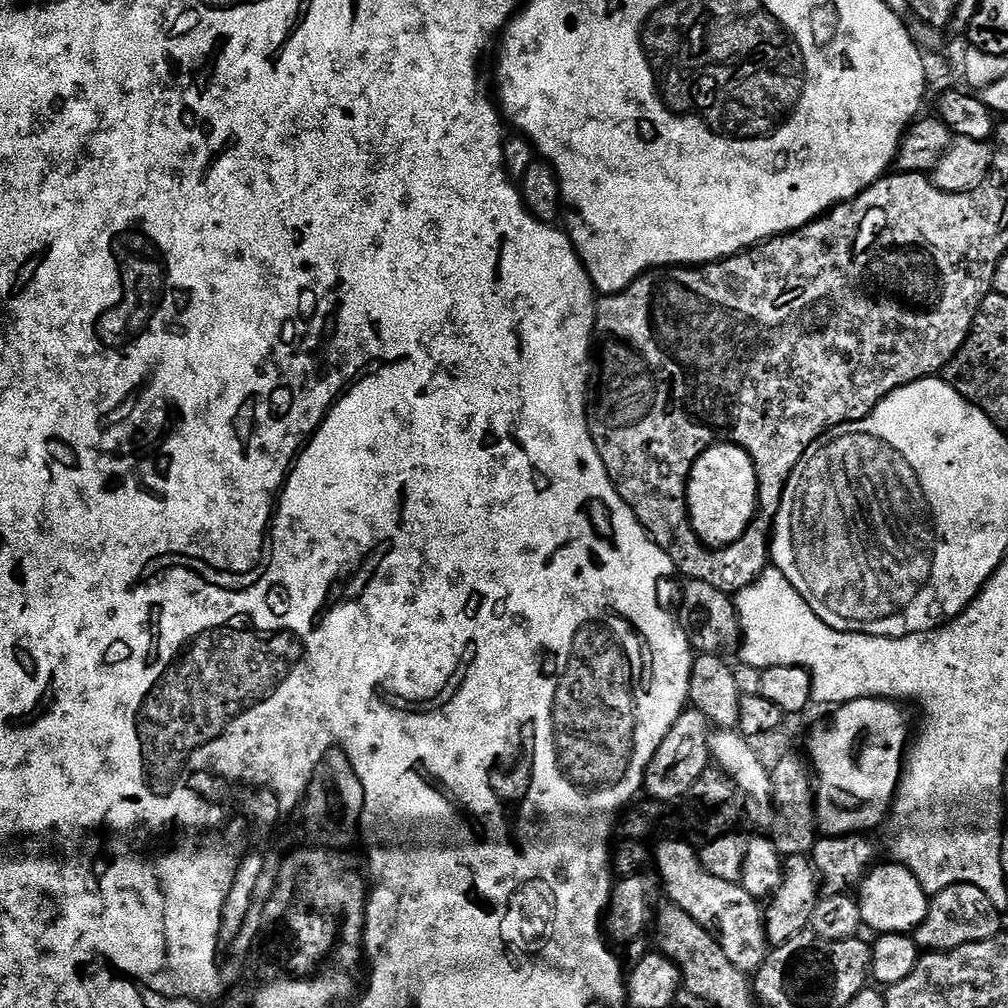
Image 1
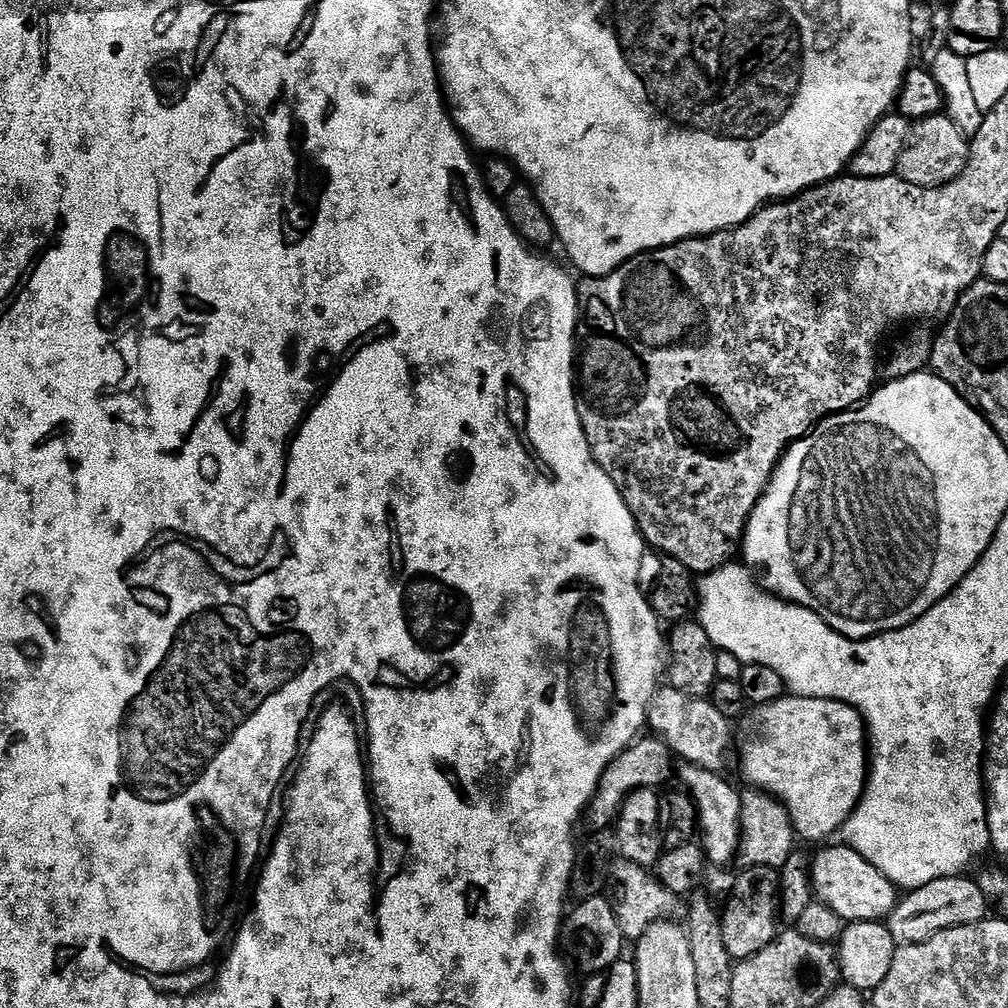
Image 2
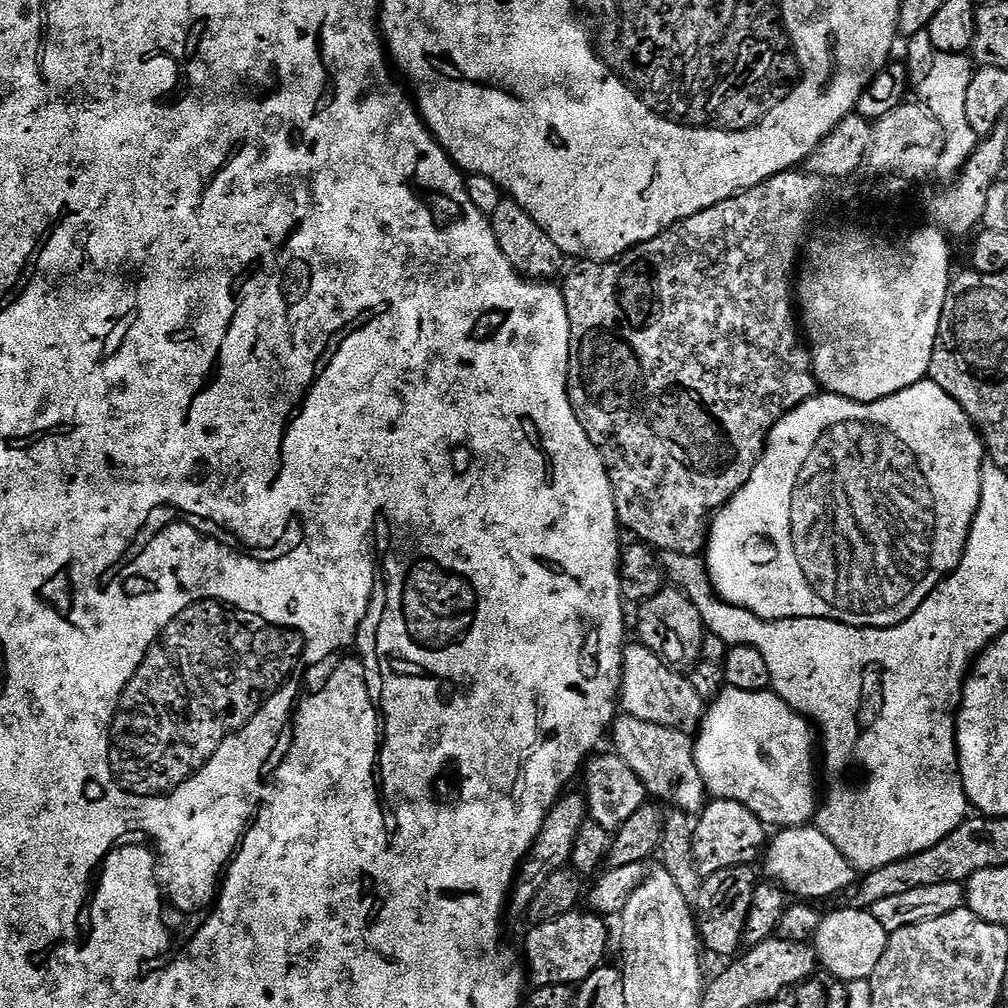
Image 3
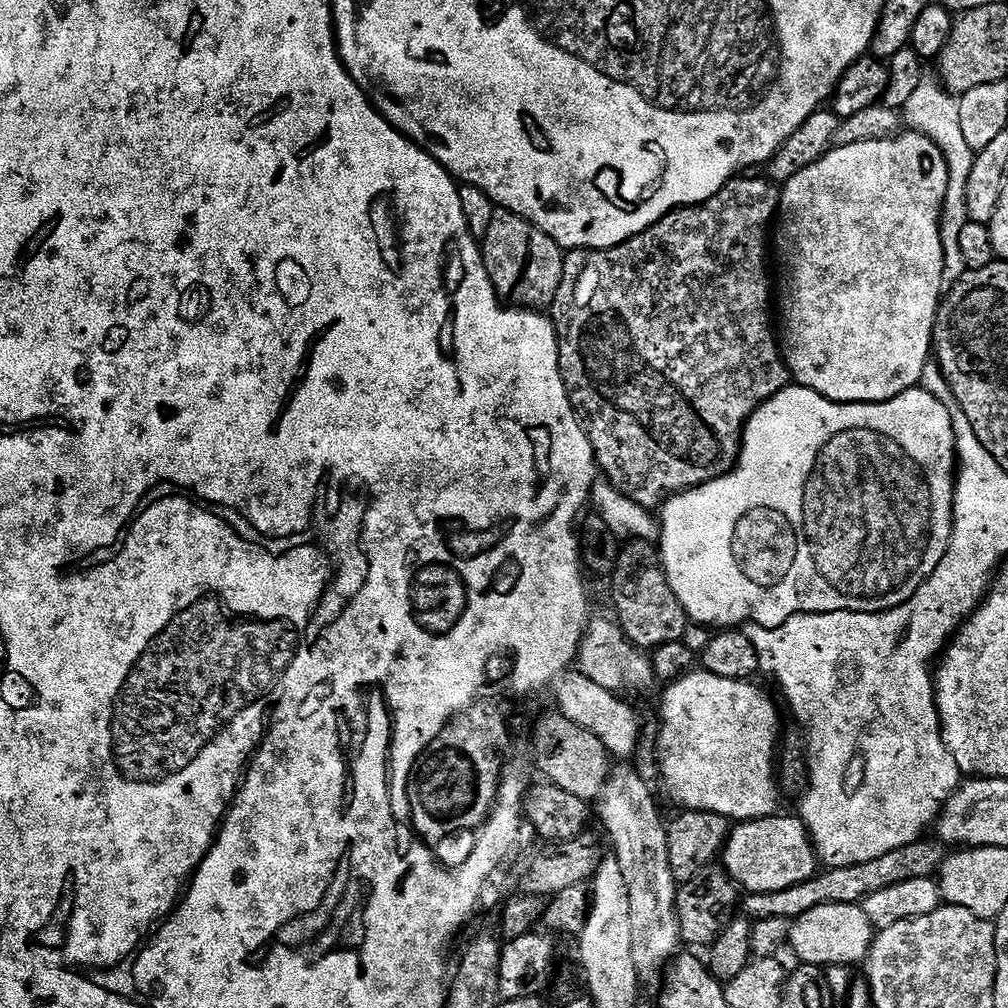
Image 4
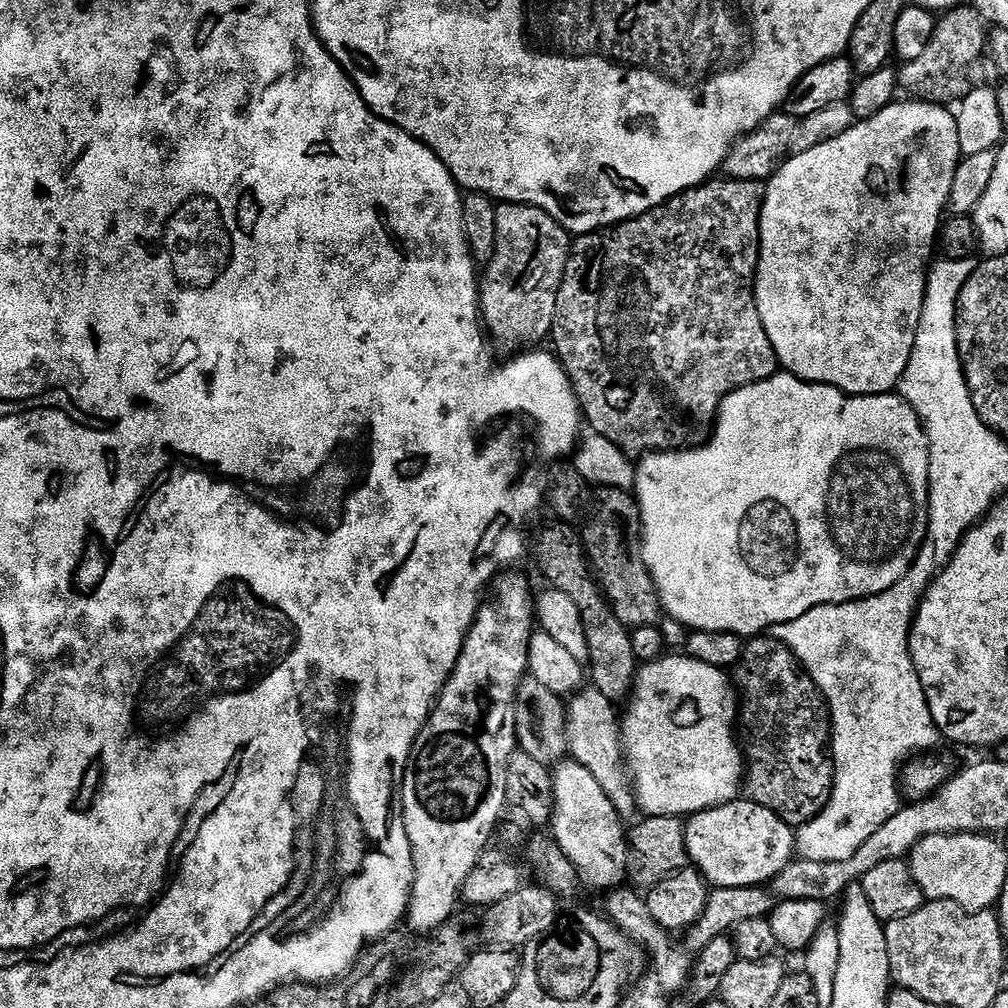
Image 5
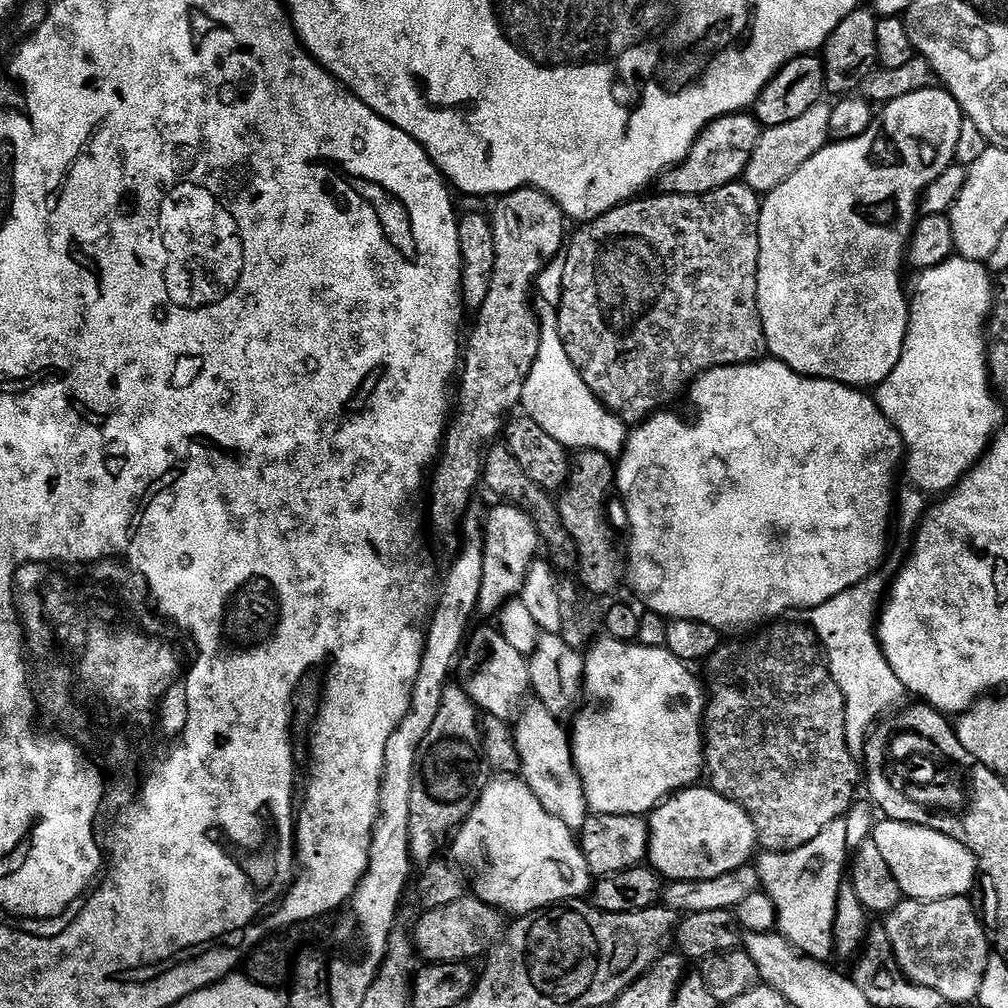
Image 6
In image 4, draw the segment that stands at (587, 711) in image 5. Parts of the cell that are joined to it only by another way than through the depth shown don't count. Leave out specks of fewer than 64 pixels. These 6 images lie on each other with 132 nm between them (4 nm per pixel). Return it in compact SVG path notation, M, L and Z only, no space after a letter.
M619 763L608 779L600 800L602 810L598 812L598 818L600 816L616 846L614 854L630 890L634 962L645 985L657 985L661 981L665 966L677 955L682 942L676 908L679 889L670 870L668 830L652 790L631 763Z

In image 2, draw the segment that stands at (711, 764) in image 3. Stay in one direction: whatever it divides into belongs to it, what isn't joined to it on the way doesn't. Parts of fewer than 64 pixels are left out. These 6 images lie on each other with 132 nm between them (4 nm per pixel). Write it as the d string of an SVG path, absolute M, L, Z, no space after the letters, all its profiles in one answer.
M785 694L782 699L775 700L769 704L755 705L743 717L742 723L738 728L738 764L740 760L740 772L749 781L751 787L760 789L761 792L770 792L776 799L784 803L784 808L792 818L792 824L796 827L796 835L801 841L804 840L824 840L820 842L828 842L832 835L839 833L843 829L844 824L850 818L850 814L860 804L860 799L864 797L864 786L868 778L868 769L870 767L870 752L866 747L866 725L864 717L861 716L859 710L854 706L850 706L846 702L838 702L837 700L827 700L826 698L802 698Z

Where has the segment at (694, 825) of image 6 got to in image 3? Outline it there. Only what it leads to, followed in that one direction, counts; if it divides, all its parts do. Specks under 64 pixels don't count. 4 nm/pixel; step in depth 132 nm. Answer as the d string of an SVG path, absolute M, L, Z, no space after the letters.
M801 826L777 831L766 845L763 864L765 870L772 875L769 877L779 884L785 893L804 902L828 900L831 896L846 891L848 887L851 889L858 880L857 869L852 867L851 862L838 850L838 846L834 846L834 842L830 842L830 838L822 834L819 826Z

